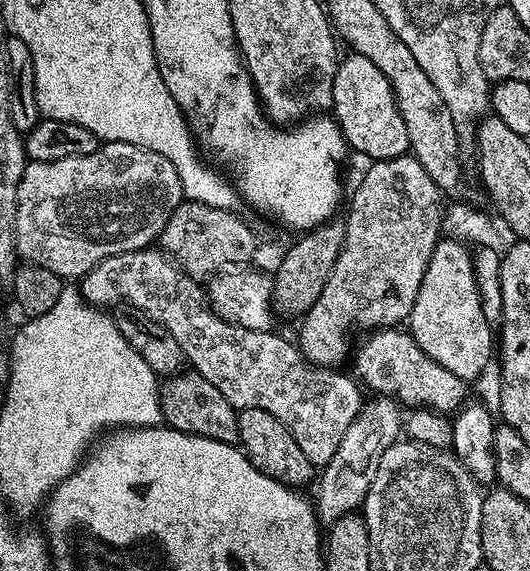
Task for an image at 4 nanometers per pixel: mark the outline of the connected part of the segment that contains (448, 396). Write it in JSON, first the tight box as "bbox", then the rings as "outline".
{"bbox":[351,326,466,414],"outline":[[[394,326],[370,331],[366,336],[369,337],[358,348],[356,345],[355,355],[351,360],[351,364],[357,367],[356,375],[360,383],[366,389],[374,388],[374,393],[392,396],[398,404],[409,410],[430,408],[436,412],[453,414],[462,407],[466,399],[466,381],[451,374],[451,370],[446,370],[444,366],[439,366],[439,362],[435,362],[427,354],[423,354],[423,350],[408,331]]]}

